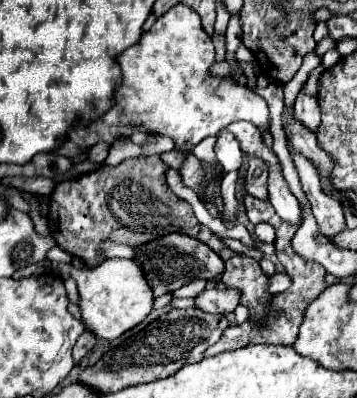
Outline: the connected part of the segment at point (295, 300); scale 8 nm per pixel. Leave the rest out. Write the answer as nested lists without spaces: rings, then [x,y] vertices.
[[[248,195],[244,199],[244,205],[246,205],[246,215],[248,219],[256,225],[260,221],[268,221],[274,229],[276,229],[276,241],[274,241],[274,247],[276,247],[276,257],[278,261],[284,265],[286,273],[290,275],[292,279],[292,285],[282,291],[282,293],[276,293],[272,295],[268,307],[266,307],[266,315],[264,315],[264,323],[252,323],[252,321],[244,321],[242,325],[232,325],[224,331],[224,335],[220,337],[220,341],[212,347],[208,347],[206,355],[212,357],[212,355],[218,355],[222,351],[232,351],[232,349],[240,349],[240,347],[246,347],[250,343],[274,343],[274,345],[292,345],[298,337],[298,327],[302,323],[302,317],[304,317],[304,309],[308,305],[308,301],[312,301],[314,297],[320,295],[320,291],[326,287],[324,285],[324,267],[318,265],[318,263],[312,263],[312,261],[306,261],[302,257],[298,257],[292,247],[290,247],[290,239],[292,235],[296,233],[296,227],[282,221],[280,217],[276,217],[276,211],[272,209],[272,205],[268,201],[260,201],[252,195]]]

